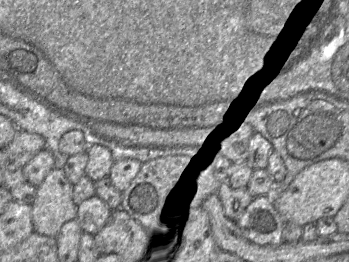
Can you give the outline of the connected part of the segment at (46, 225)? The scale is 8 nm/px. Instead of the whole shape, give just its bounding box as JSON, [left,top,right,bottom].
[31,168,78,237]

